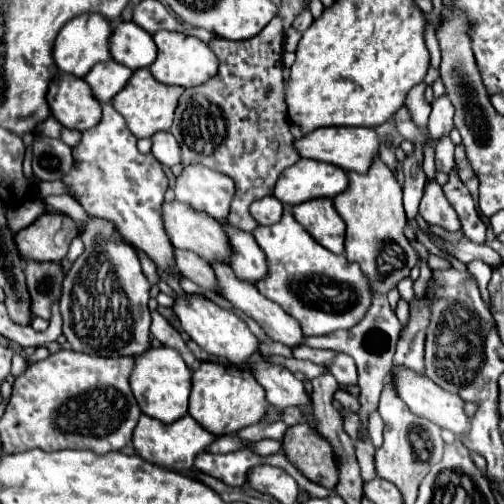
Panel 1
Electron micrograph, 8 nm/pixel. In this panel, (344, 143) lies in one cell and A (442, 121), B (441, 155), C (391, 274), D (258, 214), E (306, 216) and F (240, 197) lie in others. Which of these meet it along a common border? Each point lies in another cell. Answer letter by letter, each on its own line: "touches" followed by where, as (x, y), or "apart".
A: apart
B: apart
C: touches (366, 171)
D: apart
E: apart
F: touches (296, 149)

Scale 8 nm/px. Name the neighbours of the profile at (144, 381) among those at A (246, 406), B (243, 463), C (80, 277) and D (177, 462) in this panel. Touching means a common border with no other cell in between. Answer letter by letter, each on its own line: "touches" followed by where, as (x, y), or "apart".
A: touches (190, 392)
B: apart
C: touches (141, 354)
D: touches (160, 419)

